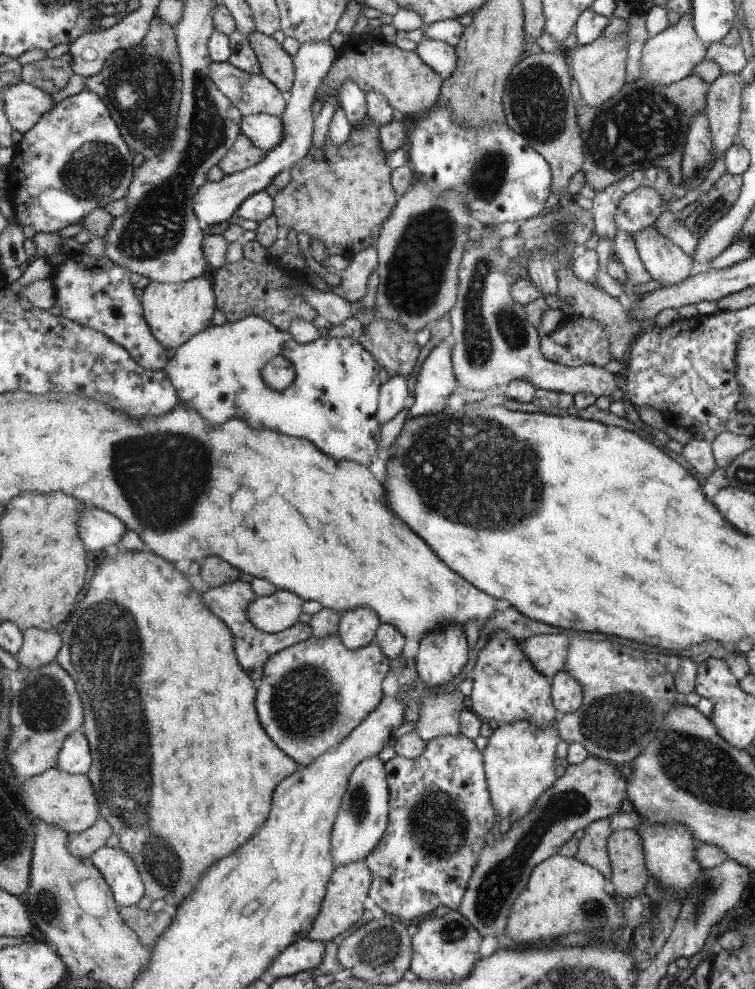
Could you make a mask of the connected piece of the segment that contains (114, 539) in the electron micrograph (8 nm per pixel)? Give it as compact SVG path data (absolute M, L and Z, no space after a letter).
M88 507L81 514L81 536L92 552L104 553L112 544L121 547L121 540L128 529L118 516L100 507Z

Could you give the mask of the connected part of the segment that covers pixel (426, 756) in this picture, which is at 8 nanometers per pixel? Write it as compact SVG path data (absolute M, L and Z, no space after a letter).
M461 732L457 735L442 735L441 738L429 740L425 752L417 759L408 760L406 757L394 757L385 762L385 772L389 783L389 821L388 828L380 842L368 854L364 862L368 868L374 868L374 888L370 888L370 898L384 910L386 915L395 917L404 922L404 918L422 918L432 912L436 906L448 906L456 910L462 903L462 896L468 890L468 882L473 878L473 872L484 846L484 838L488 828L494 824L494 808L489 793L489 783L485 775L484 754L480 752L474 742Z

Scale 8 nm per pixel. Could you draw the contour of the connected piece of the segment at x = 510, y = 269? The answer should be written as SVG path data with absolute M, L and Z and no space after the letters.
M488 225L486 227L479 227L479 228L485 228L488 230L486 234L481 236L479 239L473 241L473 247L469 248L468 250L465 250L464 252L464 258L461 260L460 264L460 290L457 292L457 304L454 308L454 310L450 313L450 322L451 322L451 334L450 334L450 341L452 343L451 346L451 361L453 364L453 371L456 376L458 376L458 386L464 386L462 390L464 392L468 392L467 390L490 390L490 392L498 387L498 386L504 386L504 384L510 384L514 382L515 380L523 380L528 381L530 384L533 384L537 389L546 389L549 391L558 391L561 393L570 393L572 396L574 396L576 393L592 393L594 396L605 396L606 398L609 398L609 400L612 401L612 392L616 390L617 384L616 384L616 377L614 373L611 373L609 371L606 371L604 367L597 367L596 365L582 365L579 367L567 367L558 363L554 363L546 358L546 356L543 356L542 348L541 348L541 337L538 335L538 331L536 331L536 327L532 326L530 324L530 321L532 321L536 316L533 316L528 306L524 306L523 304L520 304L518 301L515 301L513 299L513 280L512 276L520 276L526 277L527 274L527 268L525 266L522 266L520 262L518 262L518 259L510 259L508 256L503 255L499 251L500 241L503 238L498 237L497 234L494 234L492 232L492 225Z

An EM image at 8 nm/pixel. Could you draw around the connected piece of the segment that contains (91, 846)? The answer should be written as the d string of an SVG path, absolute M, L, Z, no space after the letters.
M101 817L100 820L88 831L83 833L70 833L69 838L69 847L70 850L80 858L92 858L101 848L106 847L106 844L110 842L110 838L114 836L115 830L109 820L106 820L104 817Z

